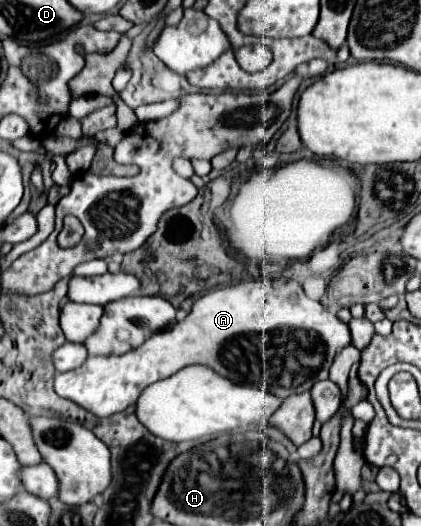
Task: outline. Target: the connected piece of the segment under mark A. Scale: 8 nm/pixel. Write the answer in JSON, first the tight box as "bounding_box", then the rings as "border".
{"bounding_box":[54,279,350,417],"border":[[[250,279],[230,287],[208,291],[206,295],[196,299],[192,311],[186,315],[184,321],[178,321],[166,327],[164,331],[154,333],[138,349],[132,349],[130,353],[108,357],[88,355],[88,361],[82,367],[66,373],[56,373],[54,391],[60,397],[78,403],[96,417],[110,417],[114,413],[122,413],[130,405],[136,405],[142,389],[146,389],[150,383],[166,379],[182,367],[194,363],[206,365],[234,383],[254,385],[270,391],[276,397],[288,397],[292,393],[308,391],[314,381],[328,379],[328,369],[332,365],[334,355],[346,345],[350,345],[348,325],[342,323],[334,313],[330,313],[320,301],[310,299],[298,281]]]}

